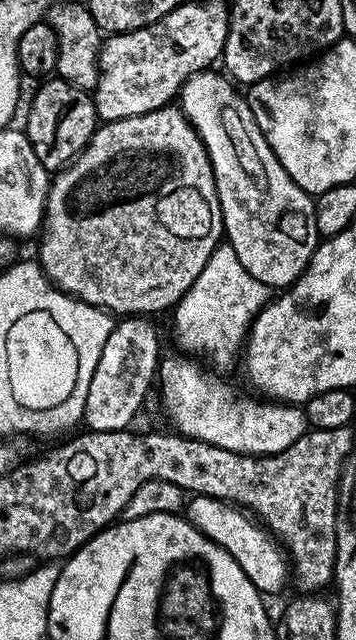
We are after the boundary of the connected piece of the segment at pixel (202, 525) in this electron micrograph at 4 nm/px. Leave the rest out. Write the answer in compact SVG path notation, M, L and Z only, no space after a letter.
M192 495L186 503L186 518L194 525L194 529L198 529L203 535L210 537L210 541L222 545L222 549L226 549L226 553L230 553L230 557L234 557L234 561L238 561L238 565L242 565L242 573L246 573L246 577L250 577L250 581L259 589L261 595L271 597L271 595L279 593L282 548L279 542L251 514L245 513L231 503L225 503L222 499L215 499L209 495Z

